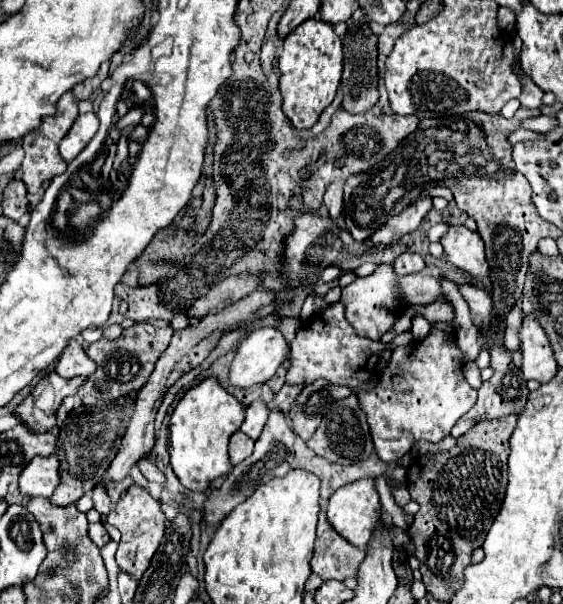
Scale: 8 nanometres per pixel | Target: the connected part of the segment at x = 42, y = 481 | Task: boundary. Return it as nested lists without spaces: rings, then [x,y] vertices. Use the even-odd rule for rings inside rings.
[[[34,457],[20,473],[20,493],[28,497],[50,497],[58,481],[58,457]]]

